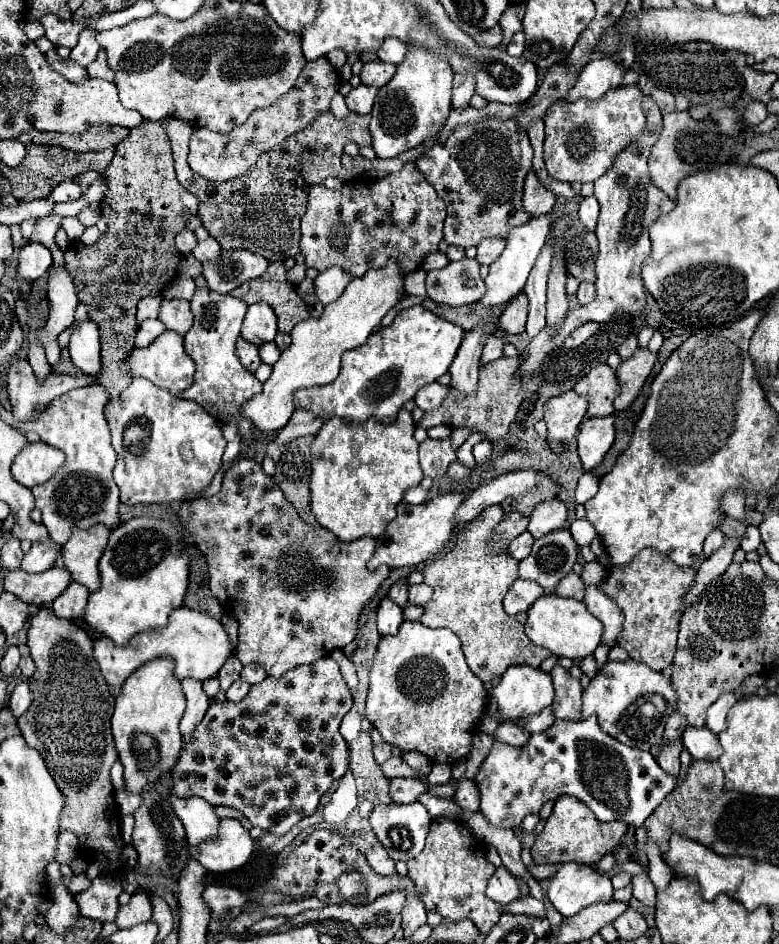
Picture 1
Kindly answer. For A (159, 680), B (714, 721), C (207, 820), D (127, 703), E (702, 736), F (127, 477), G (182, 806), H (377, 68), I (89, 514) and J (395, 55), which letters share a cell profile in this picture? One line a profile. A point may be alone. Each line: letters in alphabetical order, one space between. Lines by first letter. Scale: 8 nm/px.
A D
B
C G
E
F
H
I
J

